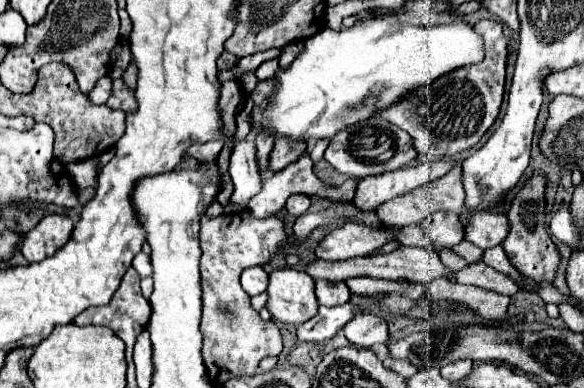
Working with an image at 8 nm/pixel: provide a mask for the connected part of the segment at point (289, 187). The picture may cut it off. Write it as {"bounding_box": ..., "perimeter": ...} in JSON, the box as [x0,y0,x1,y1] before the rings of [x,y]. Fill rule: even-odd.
{"bounding_box":[248,151,356,219],"perimeter":[[[304,151],[294,163],[290,163],[290,167],[286,167],[284,171],[278,171],[278,173],[272,173],[270,177],[264,179],[262,183],[262,189],[258,195],[254,195],[248,203],[248,211],[256,217],[256,219],[266,219],[266,217],[272,217],[276,215],[280,209],[284,209],[286,205],[286,199],[292,195],[292,193],[304,193],[304,195],[316,195],[316,197],[330,197],[332,201],[352,201],[354,199],[354,193],[356,193],[356,181],[354,179],[348,179],[348,183],[344,183],[342,187],[328,187],[324,185],[314,173],[312,173],[312,159],[310,159],[310,153]]]}

